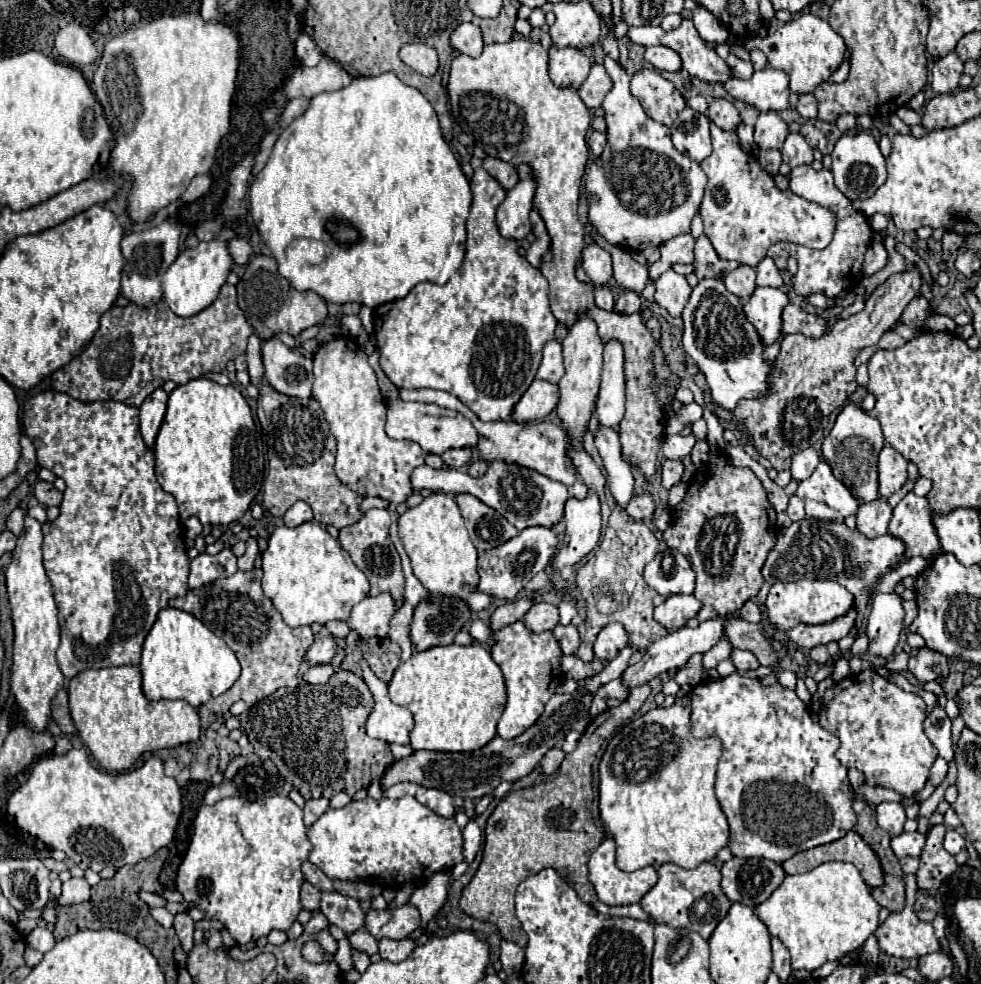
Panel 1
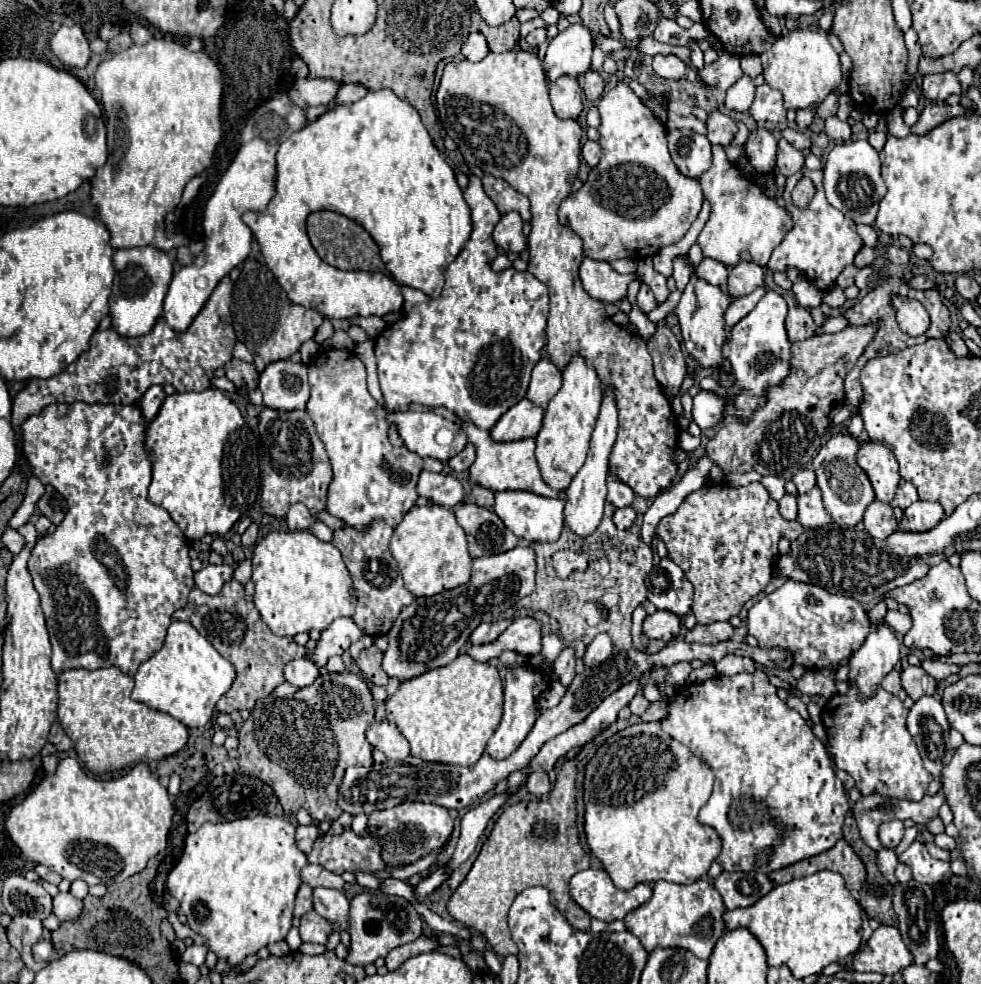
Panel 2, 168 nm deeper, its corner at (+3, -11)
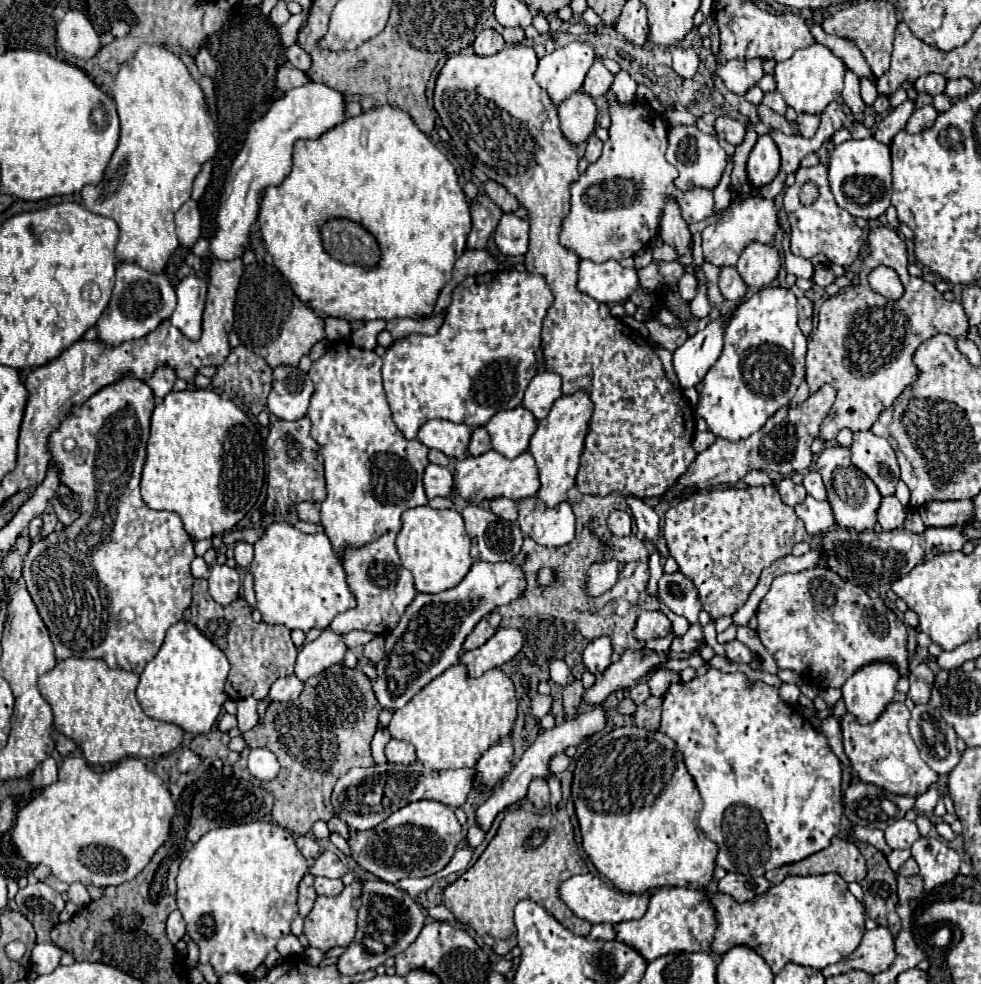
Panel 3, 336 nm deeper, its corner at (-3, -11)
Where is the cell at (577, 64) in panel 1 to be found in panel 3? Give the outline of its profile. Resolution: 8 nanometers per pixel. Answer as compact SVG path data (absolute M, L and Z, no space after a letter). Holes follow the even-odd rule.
M575 91L571 97L567 97L567 101L561 101L557 105L557 111L559 111L561 129L573 145L585 141L593 133L597 107L591 95L583 91Z

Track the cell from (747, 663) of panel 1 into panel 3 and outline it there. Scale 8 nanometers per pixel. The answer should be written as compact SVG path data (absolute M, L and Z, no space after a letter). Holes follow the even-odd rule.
M737 639L727 643L725 645L725 653L727 653L727 659L733 661L733 663L741 663L741 665L749 665L753 661L753 653L749 651L747 645L739 643Z

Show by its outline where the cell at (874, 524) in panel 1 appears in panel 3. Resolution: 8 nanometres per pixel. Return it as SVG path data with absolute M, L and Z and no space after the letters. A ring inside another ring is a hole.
M883 497L881 507L877 509L877 523L883 527L883 531L899 529L905 521L905 509L895 497Z

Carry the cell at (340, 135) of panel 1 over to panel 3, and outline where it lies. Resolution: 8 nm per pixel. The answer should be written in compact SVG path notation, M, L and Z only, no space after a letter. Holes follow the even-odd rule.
M391 105L375 107L357 117L345 119L315 141L297 141L291 173L279 187L265 189L257 223L275 267L283 269L293 293L313 311L347 321L389 321L393 317L419 319L429 315L439 291L451 279L453 265L465 251L467 235L471 231L469 205L455 167L415 125L407 111ZM331 217L345 217L361 223L375 235L381 249L381 261L377 267L367 269L343 265L323 251L319 229Z

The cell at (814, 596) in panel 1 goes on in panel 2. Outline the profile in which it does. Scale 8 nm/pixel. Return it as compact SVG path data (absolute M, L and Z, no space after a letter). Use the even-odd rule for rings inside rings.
M787 579L779 589L767 593L749 609L747 629L759 641L761 649L785 649L789 651L793 665L819 671L847 665L867 635L877 629L877 623L869 621L865 607L853 597L829 593L819 585Z

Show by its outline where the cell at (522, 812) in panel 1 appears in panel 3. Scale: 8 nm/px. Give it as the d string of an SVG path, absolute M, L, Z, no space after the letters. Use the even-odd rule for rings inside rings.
M565 807L551 809L543 815L525 809L507 811L497 835L479 861L443 891L443 905L453 911L461 923L469 925L487 947L497 955L505 955L515 947L513 907L519 899L537 901L575 935L589 935L591 923L577 917L559 897L559 885L565 879L587 871L587 863L577 851L573 825Z

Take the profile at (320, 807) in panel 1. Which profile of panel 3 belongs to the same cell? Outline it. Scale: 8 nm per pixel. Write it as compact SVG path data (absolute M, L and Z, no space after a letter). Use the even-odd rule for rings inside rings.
M313 835L297 837L297 847L309 861L313 861L319 855L319 843L317 843L317 839Z

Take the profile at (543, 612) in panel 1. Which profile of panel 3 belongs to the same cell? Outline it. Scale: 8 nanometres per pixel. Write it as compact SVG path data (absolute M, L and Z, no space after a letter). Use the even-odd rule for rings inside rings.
M497 629L497 633L479 649L461 655L461 663L467 665L473 677L483 675L493 667L501 667L511 661L523 649L525 637L519 629Z

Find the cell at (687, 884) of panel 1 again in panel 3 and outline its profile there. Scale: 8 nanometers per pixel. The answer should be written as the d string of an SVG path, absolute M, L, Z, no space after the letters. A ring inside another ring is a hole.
M661 887L651 895L649 909L641 919L631 919L615 925L617 939L637 949L645 961L681 951L703 951L713 955L711 943L715 937L717 919L715 907L711 905L711 895L703 889L687 887Z

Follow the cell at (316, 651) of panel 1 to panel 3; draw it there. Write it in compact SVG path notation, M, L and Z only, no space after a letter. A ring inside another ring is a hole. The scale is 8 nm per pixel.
M287 675L287 677L281 677L277 679L273 685L271 685L271 691L269 691L269 697L273 701L293 701L301 695L303 691L303 681L299 681L299 677L293 675Z

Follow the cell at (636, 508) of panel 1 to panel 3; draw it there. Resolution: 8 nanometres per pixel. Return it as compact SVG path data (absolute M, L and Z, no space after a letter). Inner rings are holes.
M613 511L607 519L607 525L609 525L609 531L617 537L631 533L631 517L625 511Z

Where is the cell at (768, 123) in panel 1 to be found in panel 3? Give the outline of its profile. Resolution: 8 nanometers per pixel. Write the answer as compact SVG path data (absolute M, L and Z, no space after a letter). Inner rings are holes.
M761 135L747 159L747 175L755 187L763 187L775 179L781 169L781 157L771 135Z

